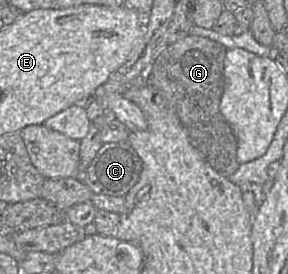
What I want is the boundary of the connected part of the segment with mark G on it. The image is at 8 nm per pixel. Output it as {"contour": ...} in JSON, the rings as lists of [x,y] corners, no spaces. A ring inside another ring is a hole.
{"contour":[[[187,35],[161,49],[145,73],[145,84],[152,91],[154,102],[177,116],[189,142],[202,158],[220,175],[229,178],[238,170],[240,164],[236,156],[237,137],[220,112],[226,51],[224,45],[207,37]]]}

